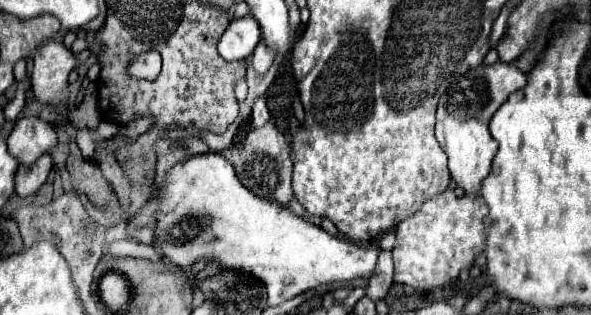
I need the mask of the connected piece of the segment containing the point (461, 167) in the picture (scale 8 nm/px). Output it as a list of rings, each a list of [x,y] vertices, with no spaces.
[[[496,61],[492,65],[478,65],[470,69],[440,97],[436,113],[436,139],[448,155],[448,169],[458,187],[468,195],[476,195],[482,179],[490,171],[490,163],[496,155],[498,143],[488,131],[488,123],[498,107],[508,99],[510,93],[526,85],[526,75],[512,63]]]

